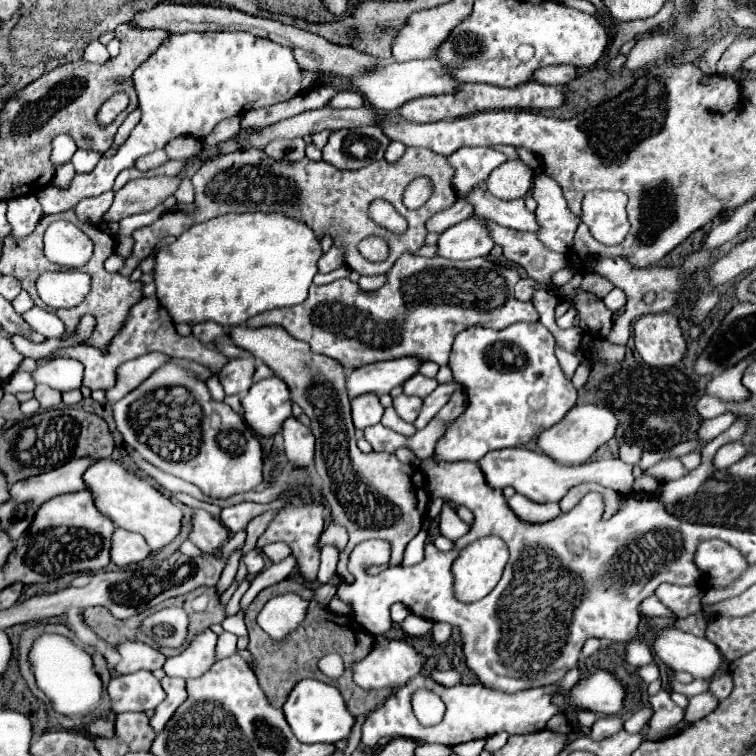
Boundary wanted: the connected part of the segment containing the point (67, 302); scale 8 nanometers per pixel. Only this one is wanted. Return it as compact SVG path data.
M68 268L58 272L44 272L36 282L38 294L50 308L72 308L78 306L90 292L90 276Z

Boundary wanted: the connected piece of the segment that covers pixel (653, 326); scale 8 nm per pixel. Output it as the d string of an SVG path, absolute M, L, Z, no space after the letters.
M646 314L634 322L636 350L650 366L672 366L682 360L686 340L672 314Z

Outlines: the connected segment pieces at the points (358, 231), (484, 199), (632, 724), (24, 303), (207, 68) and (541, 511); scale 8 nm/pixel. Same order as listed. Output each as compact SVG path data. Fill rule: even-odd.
M256 148L224 154L224 156L204 162L202 168L192 176L192 184L196 188L194 202L198 208L188 216L182 212L166 212L154 224L136 230L132 234L136 242L134 254L126 260L126 266L120 272L124 276L130 276L132 270L138 266L138 262L150 256L154 248L158 246L158 242L162 242L166 236L180 236L190 226L206 222L220 214L228 214L228 212L242 214L242 212L260 210L260 212L282 212L296 220L304 220L320 238L324 236L324 232L330 232L334 238L334 244L344 248L346 266L350 270L356 270L362 276L380 276L392 268L392 264L402 252L416 252L418 248L426 244L426 234L428 234L426 220L438 210L448 208L456 200L456 194L450 186L452 174L454 172L448 166L446 156L434 154L426 148L408 148L402 160L396 164L388 164L386 160L380 160L356 172L336 170L326 162L312 162L308 158L302 158L298 162L280 160L276 164L276 160L266 156L266 152L256 150ZM416 176L428 176L434 184L434 194L426 202L426 208L408 210L402 202L402 194L406 190L406 184L410 184ZM376 198L384 198L390 204L394 204L396 210L408 220L408 232L404 236L394 236L392 232L376 226L368 218L368 206ZM368 236L380 236L390 244L390 252L384 262L370 262L356 250L356 244Z
M474 188L470 194L464 196L466 200L470 200L474 204L476 214L486 216L488 220L512 228L512 230L528 230L528 232L538 232L540 224L536 220L536 216L532 212L526 210L524 200L500 200L488 192L484 192L482 188Z
M642 708L642 710L634 712L630 718L626 718L622 726L624 726L626 732L636 734L636 732L640 732L644 728L644 724L650 720L650 716L652 716L652 708Z
M20 292L18 298L12 302L12 306L18 314L28 312L28 308L34 308L34 300L32 300L32 296L28 296L28 292Z
M248 32L170 34L168 40L164 40L164 44L160 44L160 48L132 75L140 98L142 120L120 146L116 156L100 160L88 174L76 174L66 188L48 184L36 198L40 200L44 214L72 210L80 200L112 190L120 170L134 166L136 158L164 148L174 136L186 134L204 140L222 120L240 116L252 108L286 102L296 94L305 93L314 84L323 84L324 77L300 68L292 56L292 48L256 38Z
M514 494L508 500L508 506L516 512L518 518L532 522L532 524L552 520L562 512L558 504L536 504L536 502L532 502L532 500L528 500L526 496L520 496L520 494Z

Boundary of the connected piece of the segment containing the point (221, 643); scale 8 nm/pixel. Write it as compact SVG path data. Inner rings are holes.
M224 632L218 636L218 644L216 644L216 660L222 660L230 654L236 652L236 636L230 634L230 632Z

